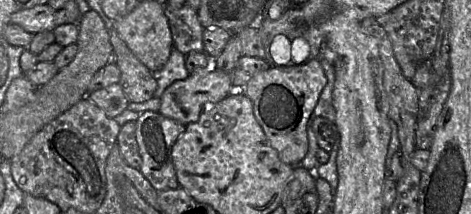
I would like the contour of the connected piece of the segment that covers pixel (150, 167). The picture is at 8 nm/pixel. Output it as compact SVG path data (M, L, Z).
M145 111L136 120L136 140L142 158L139 170L158 192L179 187L171 151L185 126L177 120L161 115L159 111Z

